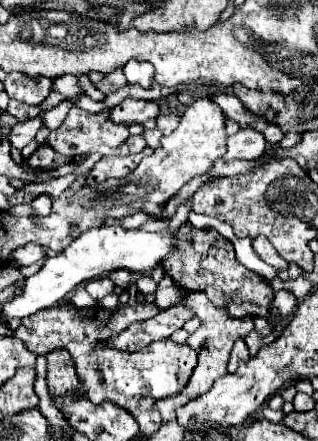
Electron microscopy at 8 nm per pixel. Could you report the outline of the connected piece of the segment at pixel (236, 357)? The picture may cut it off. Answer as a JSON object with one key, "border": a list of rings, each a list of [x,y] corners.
{"border":[[[238,339],[238,341],[234,343],[234,349],[232,349],[232,357],[230,357],[230,363],[228,363],[228,373],[234,373],[236,367],[238,367],[238,363],[240,363],[240,361],[246,363],[248,359],[250,359],[248,347],[246,347],[244,339]]]}

